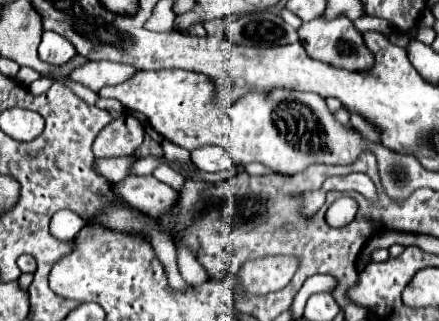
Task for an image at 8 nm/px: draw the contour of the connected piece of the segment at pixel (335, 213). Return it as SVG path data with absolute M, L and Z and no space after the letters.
M341 197L329 207L329 225L343 227L357 215L357 203L351 197Z

